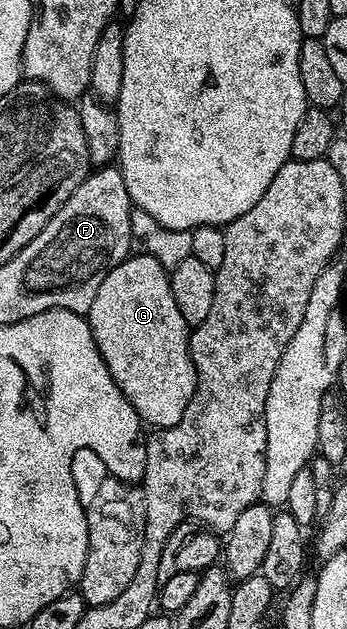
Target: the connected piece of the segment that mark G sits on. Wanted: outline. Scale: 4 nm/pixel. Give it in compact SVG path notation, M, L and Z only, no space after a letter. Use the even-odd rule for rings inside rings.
M136 254L127 256L123 262L116 264L116 268L106 273L104 284L100 284L100 292L96 292L96 300L92 300L88 321L94 330L96 348L108 372L112 372L112 380L116 380L120 392L124 392L147 427L158 426L157 429L163 431L175 426L190 408L194 390L198 387L198 374L190 358L190 330L184 316L180 316L180 308L176 308L176 296L172 296L169 273L160 260L151 254Z

